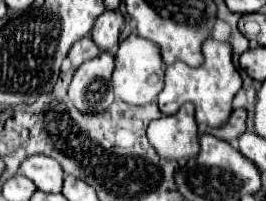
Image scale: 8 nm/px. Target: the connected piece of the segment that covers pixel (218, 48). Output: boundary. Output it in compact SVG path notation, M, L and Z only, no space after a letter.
M209 39L203 45L203 55L205 55L205 63L201 67L173 63L165 69L165 87L159 93L159 111L161 111L161 115L173 115L181 109L183 103L189 101L195 105L197 123L203 123L209 127L221 127L221 123L227 123L227 119L233 111L231 101L233 101L235 93L241 89L241 75L231 61L229 43Z

